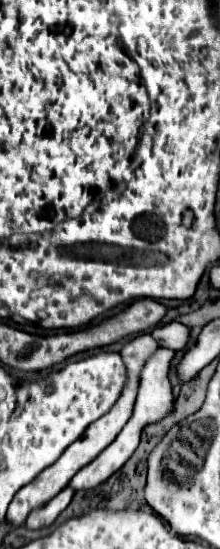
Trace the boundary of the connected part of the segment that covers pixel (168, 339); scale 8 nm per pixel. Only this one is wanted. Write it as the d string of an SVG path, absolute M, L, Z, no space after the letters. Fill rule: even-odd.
M170 322L150 330L150 336L158 342L158 346L170 348L170 350L182 350L186 346L188 334L190 334L188 328L180 322Z

